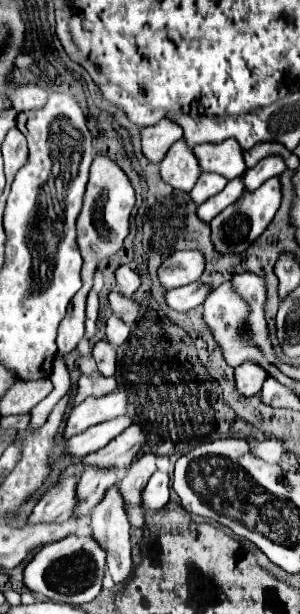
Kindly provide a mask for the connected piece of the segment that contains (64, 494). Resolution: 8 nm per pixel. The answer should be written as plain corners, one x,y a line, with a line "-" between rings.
68,475
60,483
56,483
50,491
42,495
40,503
34,507
32,515
28,517
28,523
38,523
38,521
62,523
68,517
72,517
76,505
76,485
78,485
78,477
74,475

